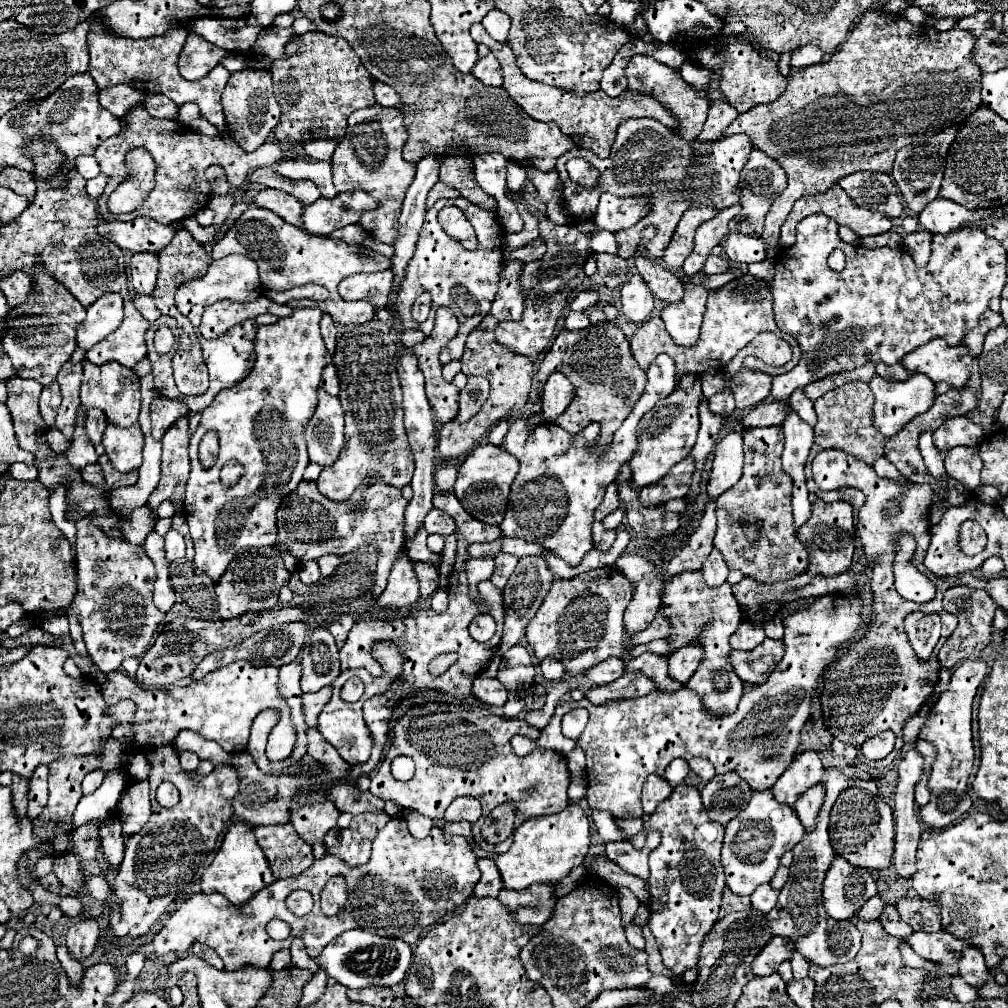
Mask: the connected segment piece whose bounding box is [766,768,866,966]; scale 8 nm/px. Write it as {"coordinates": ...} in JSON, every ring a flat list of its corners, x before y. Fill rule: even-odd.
{"coordinates":[[824,768,824,776,820,784,824,784,826,794,824,794,824,804,820,806,820,812,816,816,816,828,812,832,804,832,800,844,792,848,794,862,790,866,790,878,780,890,776,906,766,914,766,928,772,934,792,938,798,952,806,960,818,966,830,966,830,964,852,960,852,956,856,956,856,952,860,950,860,932,856,930,856,926,850,922,832,920,822,904,822,880,834,860,834,848,828,838,830,810,836,798,840,796,840,792,844,792,844,788,864,786,866,780,852,780,846,778,838,768]]}

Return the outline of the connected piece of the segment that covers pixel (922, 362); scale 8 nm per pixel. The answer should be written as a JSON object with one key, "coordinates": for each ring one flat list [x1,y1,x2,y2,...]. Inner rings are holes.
{"coordinates":[[934,338,928,344,908,352,902,364,908,372,922,372,932,382,948,382,952,388,966,388,972,354,964,348,964,344,948,346,944,340]]}

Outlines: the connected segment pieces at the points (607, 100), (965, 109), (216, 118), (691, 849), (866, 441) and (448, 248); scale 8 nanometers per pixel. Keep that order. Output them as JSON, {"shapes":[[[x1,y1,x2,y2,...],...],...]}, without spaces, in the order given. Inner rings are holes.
{"shapes":[[[476,24,472,30,470,30,474,42,484,42,492,54,498,58,500,66,502,66,502,72,504,72,504,84,502,88,516,100,516,104,534,120,542,120,542,122,556,122,560,126,560,130,572,138,576,138,576,146,578,148,586,148,586,150,592,150,598,158,606,158,610,154,610,148,614,144,614,136,616,136,616,128,622,120,628,120,628,118,656,118,660,120,664,126,668,128,674,128,676,126,676,118,672,116,672,112,668,112,664,108,664,104,660,104,654,96,644,96,642,92,632,92,632,90,626,90,622,92,620,96,612,98,608,94,604,94,602,90,598,92,590,92,590,94,584,94,584,96,576,96,564,88,556,88,556,86,548,86,544,82,536,82,536,80,530,80,526,78,520,68,516,66,516,60,514,60,514,52,512,48,506,44,506,42,496,42,488,36,488,32,484,30,484,26]],[[868,10,850,32,850,38,828,62,790,74,788,86,778,100,740,114,726,128,724,136,738,132,746,134,752,140,752,146,774,158,788,176,786,190,774,200,766,214,760,238,766,244,780,240,780,228,798,198,826,192,842,176,858,170,892,172,892,162,902,146,924,142,938,130,960,124,968,112,974,112,982,104,980,68,972,61,974,44,975,37,970,31,953,28,938,32,930,26,914,26,898,14,878,14,876,10],[868,140,872,140,872,146,846,146]],[[98,18,92,22,88,32,88,48,90,48,90,68,88,72,96,80,98,88,110,88,116,84,128,84,138,88,140,92,160,92,166,94,179,107,187,102,194,102,200,106,200,114,212,122,220,132,226,132,226,120,222,114,220,94,230,78,230,72,219,64,208,75,198,82,188,82,178,72,178,56,188,36,186,28,172,28,164,36,154,38,122,38,110,32,104,22]],[[678,784,670,798,656,806,644,830,630,838,632,846,644,846,652,830,662,834,662,842,650,852,650,930,660,946,664,964,676,976,682,976,684,970,696,966,700,942,718,920,720,898,726,886,720,866,724,826,708,820,696,786]],[[848,382,840,388,834,388,832,392,826,392,824,396,820,396,820,400,814,402,814,410,818,414,818,422,814,426,814,444,810,448,806,466,804,466,804,474,806,474,806,482,808,482,808,490,818,494,820,488,814,484,812,474,810,474,810,464,812,458,826,448,838,448,844,450,856,458,862,458,866,464,872,464,876,458,880,458,884,454,884,440,886,436,880,434,874,426,872,426,872,392,868,388,866,382]],[[458,196,452,200,438,200,428,212,426,212,426,220,424,226,420,230,420,238,416,242,416,252,408,264,408,272,404,276,404,280,400,282,400,288,396,290,394,302,386,306,386,310,390,312,390,324,396,332,406,332,406,330,422,330,426,336,432,332,432,320,436,314,438,306,448,306,460,322,460,330,456,334,454,340,450,340,446,344,446,348,440,352,440,362,446,364,450,360,460,360,462,352,464,352,464,344,468,334,476,328,476,324,480,324,480,320,488,314,490,304,494,300,494,294,498,290,498,274,500,268,504,264,502,258,502,228,496,220,496,214,486,212,474,204,470,204,466,198],[444,206,460,206,466,214,466,218,472,222,476,236,478,236,478,248,476,250,464,250,460,242,452,240,440,226,436,214,438,210,442,210],[420,290,430,290,432,294,432,308,430,308,430,316,426,322,418,324,416,320,412,320,410,316,410,308,416,300,416,296,420,294]]]}

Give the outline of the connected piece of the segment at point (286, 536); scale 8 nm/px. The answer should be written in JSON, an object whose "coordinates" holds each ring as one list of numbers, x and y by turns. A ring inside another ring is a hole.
{"coordinates":[[368,480,358,486,356,492,344,502,332,502,322,496,316,482,300,482,294,492,290,492,278,508,278,542,296,556,300,562,318,560,324,554,348,554,362,544,376,544,380,552,376,592,384,590,388,574,396,558,404,550,404,510,406,500,400,488,388,486,380,480]]}

